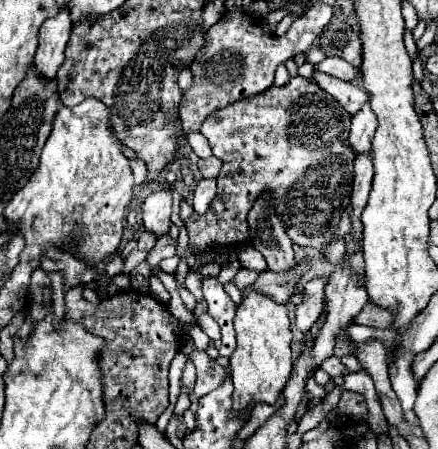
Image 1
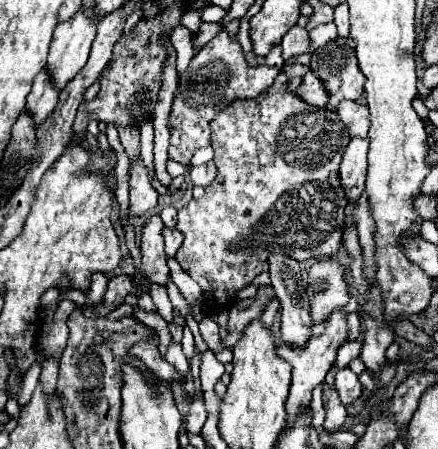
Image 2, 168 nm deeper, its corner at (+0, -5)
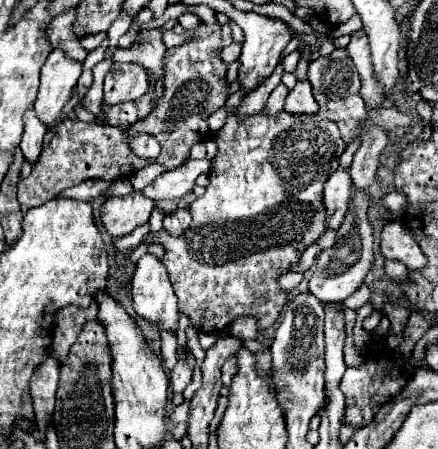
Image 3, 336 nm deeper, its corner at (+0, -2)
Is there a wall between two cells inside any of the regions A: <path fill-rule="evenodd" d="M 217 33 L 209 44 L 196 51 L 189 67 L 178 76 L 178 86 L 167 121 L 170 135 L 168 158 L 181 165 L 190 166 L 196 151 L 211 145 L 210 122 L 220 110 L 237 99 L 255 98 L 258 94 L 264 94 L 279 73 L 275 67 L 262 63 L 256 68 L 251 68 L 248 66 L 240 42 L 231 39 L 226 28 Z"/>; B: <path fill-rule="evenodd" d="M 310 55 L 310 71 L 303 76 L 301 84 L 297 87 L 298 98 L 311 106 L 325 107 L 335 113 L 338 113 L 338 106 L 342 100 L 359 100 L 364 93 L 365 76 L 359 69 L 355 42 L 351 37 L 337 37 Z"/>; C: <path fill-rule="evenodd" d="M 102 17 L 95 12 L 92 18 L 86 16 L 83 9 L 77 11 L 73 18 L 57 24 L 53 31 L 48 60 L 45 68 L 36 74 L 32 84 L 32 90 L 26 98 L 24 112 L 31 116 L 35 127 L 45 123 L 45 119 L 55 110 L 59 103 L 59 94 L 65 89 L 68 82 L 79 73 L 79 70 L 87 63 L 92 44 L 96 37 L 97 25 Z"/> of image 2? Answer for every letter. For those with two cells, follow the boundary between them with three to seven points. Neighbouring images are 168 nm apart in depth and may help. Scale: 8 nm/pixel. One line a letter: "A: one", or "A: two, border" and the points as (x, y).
A: one
B: two, border (309, 71), (316, 75), (328, 94), (326, 104), (323, 106)
C: two, border (44, 68), (49, 80), (59, 93)

